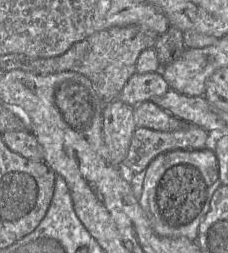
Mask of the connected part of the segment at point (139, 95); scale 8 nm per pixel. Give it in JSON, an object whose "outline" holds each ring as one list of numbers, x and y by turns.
{"outline":[[159,72,134,73,124,85,118,99,135,107,139,103,150,101,153,97,164,95,169,85]]}

